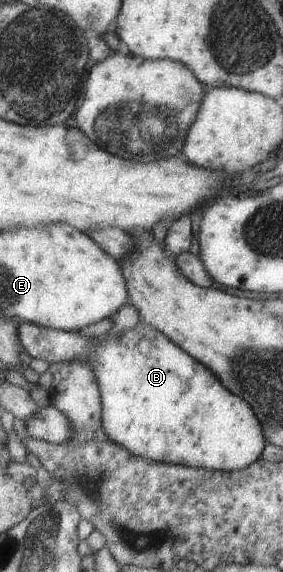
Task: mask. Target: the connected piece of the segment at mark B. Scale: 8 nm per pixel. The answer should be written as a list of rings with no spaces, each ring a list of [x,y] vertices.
[[[18,322],[17,327],[19,341],[32,358],[36,357],[37,359],[45,360],[50,364],[71,360],[85,360],[88,364],[92,365],[95,372],[96,383],[101,392],[102,427],[104,432],[110,437],[111,442],[115,442],[117,445],[128,449],[131,455],[162,464],[177,464],[188,468],[207,468],[208,470],[221,470],[224,472],[232,472],[233,470],[237,471],[246,468],[248,465],[255,463],[262,457],[267,441],[264,436],[264,429],[255,413],[253,413],[251,405],[244,399],[241,399],[241,397],[237,397],[237,395],[231,393],[231,391],[227,391],[227,389],[221,385],[221,381],[217,379],[217,376],[214,373],[211,373],[209,368],[206,368],[200,361],[195,361],[189,353],[183,351],[179,345],[173,343],[173,341],[171,341],[164,333],[161,333],[152,325],[140,323],[138,326],[126,330],[119,336],[105,335],[105,340],[101,340],[100,337],[81,337],[79,332],[68,332],[43,326],[39,327],[38,325],[29,322]]]

